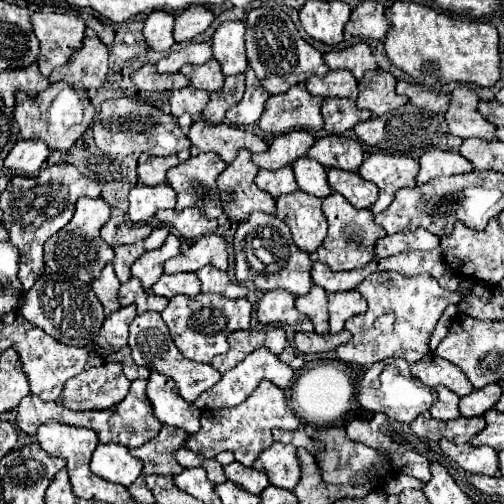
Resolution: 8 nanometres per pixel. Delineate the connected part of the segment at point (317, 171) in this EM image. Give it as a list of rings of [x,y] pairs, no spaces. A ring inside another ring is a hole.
[[[304,156],[296,160],[296,164],[292,164],[292,170],[296,174],[296,182],[300,190],[314,194],[318,198],[326,198],[332,192],[326,182],[326,170],[316,160]]]

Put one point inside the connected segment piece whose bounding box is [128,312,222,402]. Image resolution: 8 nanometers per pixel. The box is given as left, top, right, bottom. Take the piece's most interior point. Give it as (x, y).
(150, 342)

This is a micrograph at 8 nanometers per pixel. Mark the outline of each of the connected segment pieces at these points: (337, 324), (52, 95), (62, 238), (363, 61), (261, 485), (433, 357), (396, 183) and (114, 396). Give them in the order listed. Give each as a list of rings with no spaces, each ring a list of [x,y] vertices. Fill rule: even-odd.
[[[354,288],[346,292],[328,294],[328,312],[330,312],[330,332],[338,334],[344,328],[344,322],[356,314],[364,314],[368,308],[364,296]]]
[[[58,82],[58,84],[50,84],[48,90],[44,90],[36,98],[30,98],[30,96],[24,96],[22,92],[18,92],[14,118],[16,118],[18,128],[20,128],[20,138],[24,138],[24,140],[40,138],[46,142],[46,146],[50,150],[66,152],[74,146],[74,142],[90,126],[90,122],[94,118],[94,106],[90,104],[86,90]]]
[[[80,198],[76,202],[76,212],[72,220],[44,244],[44,264],[50,272],[64,272],[66,276],[76,276],[84,284],[92,284],[102,268],[114,260],[114,250],[100,238],[100,228],[110,218],[110,206],[102,198]]]
[[[358,42],[344,50],[328,52],[324,54],[324,60],[330,66],[330,70],[350,70],[358,82],[364,78],[368,70],[378,70],[378,64],[366,42]]]
[[[232,462],[232,464],[224,466],[224,474],[226,474],[226,478],[230,482],[238,484],[242,490],[246,490],[250,494],[256,494],[256,496],[270,484],[266,472],[248,468],[248,466],[240,464],[240,462]]]
[[[430,352],[428,356],[424,356],[420,362],[412,364],[412,374],[418,376],[418,380],[422,380],[426,386],[446,386],[450,388],[454,394],[458,396],[466,396],[470,394],[474,388],[468,384],[468,378],[464,376],[464,372],[454,366],[448,360],[442,360],[438,354]]]
[[[376,152],[362,162],[358,174],[380,188],[380,196],[372,204],[372,212],[378,214],[390,206],[392,194],[396,190],[416,186],[414,178],[418,174],[418,162],[410,156],[392,156]]]
[[[104,362],[70,378],[58,396],[58,404],[70,410],[106,410],[122,402],[128,388],[130,380],[124,376],[120,362]]]

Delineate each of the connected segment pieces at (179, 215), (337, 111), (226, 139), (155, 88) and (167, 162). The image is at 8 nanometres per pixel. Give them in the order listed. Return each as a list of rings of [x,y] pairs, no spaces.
[[[186,208],[182,212],[174,212],[174,210],[160,210],[154,214],[156,220],[160,220],[166,226],[172,226],[182,238],[198,238],[198,236],[206,236],[210,230],[216,232],[218,224],[212,220],[206,220],[206,216],[200,216],[200,212],[196,212],[196,208]]]
[[[326,98],[322,104],[322,118],[326,134],[344,134],[358,122],[368,120],[372,114],[356,108],[348,98]]]
[[[198,120],[190,126],[188,138],[192,142],[190,156],[198,156],[202,152],[214,152],[224,162],[232,162],[240,148],[246,148],[252,154],[264,152],[268,148],[268,144],[250,130],[242,130],[226,122],[208,124],[206,120]]]
[[[146,64],[140,70],[136,70],[132,74],[132,80],[142,92],[170,92],[170,90],[178,90],[190,84],[190,80],[184,74],[180,72],[160,74],[152,64]]]
[[[144,156],[138,162],[138,178],[146,186],[158,186],[166,182],[166,172],[178,166],[178,156]]]

